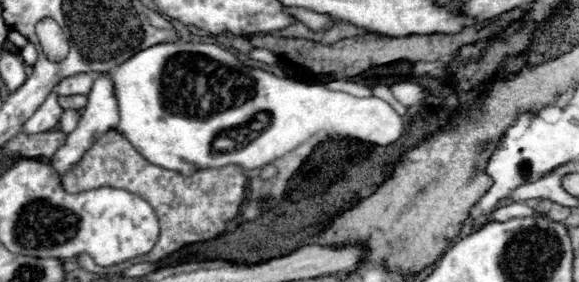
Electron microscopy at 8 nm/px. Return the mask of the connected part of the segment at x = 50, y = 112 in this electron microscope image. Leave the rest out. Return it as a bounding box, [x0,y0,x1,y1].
[23,92,63,134]

